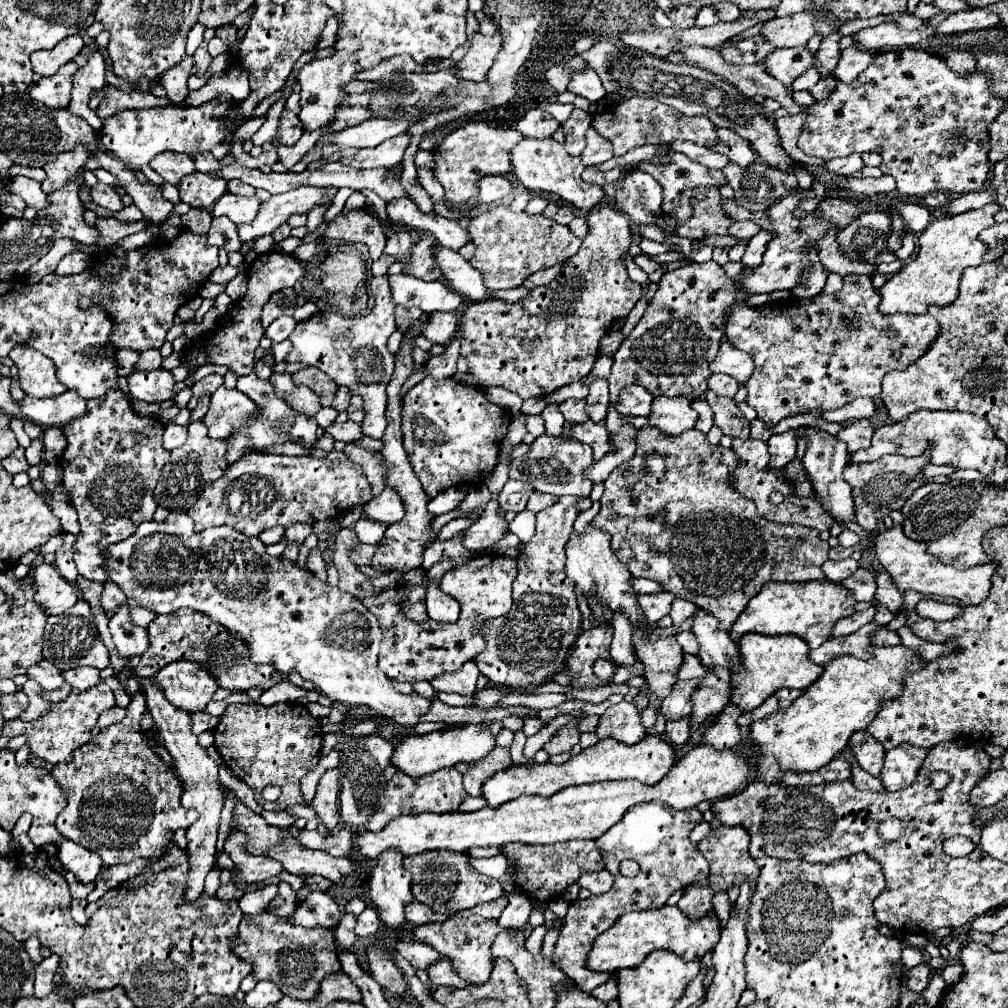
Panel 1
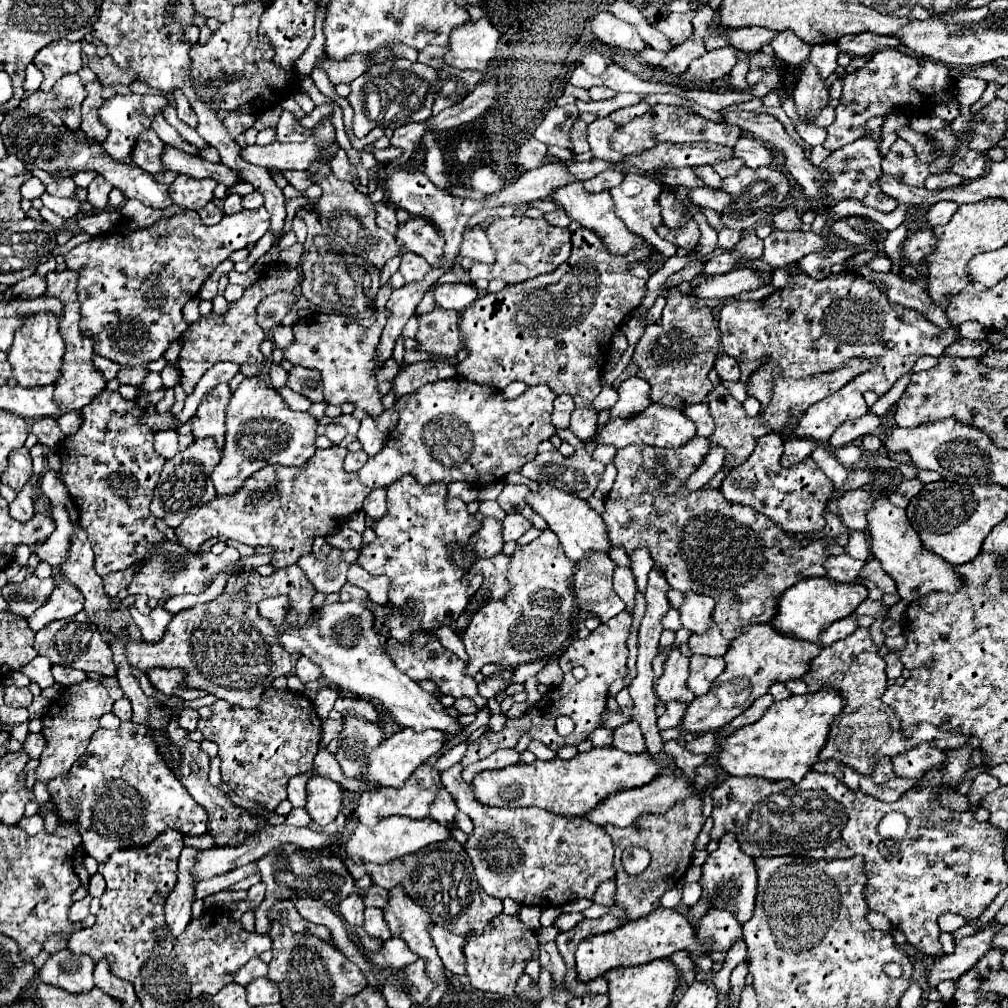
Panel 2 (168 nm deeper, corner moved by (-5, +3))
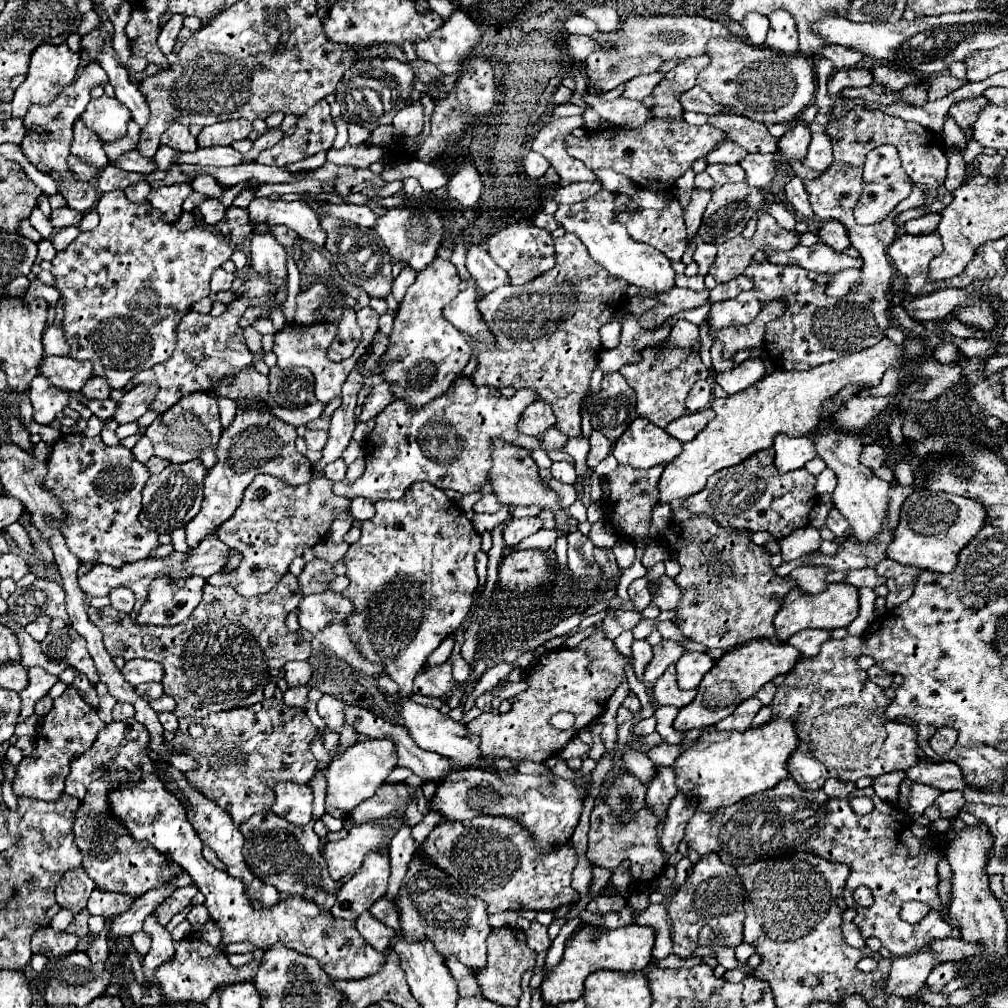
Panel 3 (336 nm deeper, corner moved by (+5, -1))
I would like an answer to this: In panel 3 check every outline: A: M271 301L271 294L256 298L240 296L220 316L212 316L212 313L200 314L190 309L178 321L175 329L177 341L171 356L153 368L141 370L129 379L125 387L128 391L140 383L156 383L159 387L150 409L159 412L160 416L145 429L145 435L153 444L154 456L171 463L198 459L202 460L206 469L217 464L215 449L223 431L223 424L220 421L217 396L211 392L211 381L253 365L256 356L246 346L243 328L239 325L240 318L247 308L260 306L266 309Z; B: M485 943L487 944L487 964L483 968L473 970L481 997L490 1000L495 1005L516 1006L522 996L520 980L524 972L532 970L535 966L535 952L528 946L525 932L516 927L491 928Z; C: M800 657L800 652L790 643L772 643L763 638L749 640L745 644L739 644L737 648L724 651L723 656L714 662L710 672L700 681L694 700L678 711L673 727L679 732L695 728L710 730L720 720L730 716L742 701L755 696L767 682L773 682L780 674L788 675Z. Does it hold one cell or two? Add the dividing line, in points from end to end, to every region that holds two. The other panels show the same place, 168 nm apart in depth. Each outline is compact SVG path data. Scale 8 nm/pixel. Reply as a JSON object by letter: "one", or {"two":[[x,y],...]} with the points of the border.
{"A":{"two":[[210,391],[193,391],[184,395],[160,414]]},"B":"one","C":"one"}

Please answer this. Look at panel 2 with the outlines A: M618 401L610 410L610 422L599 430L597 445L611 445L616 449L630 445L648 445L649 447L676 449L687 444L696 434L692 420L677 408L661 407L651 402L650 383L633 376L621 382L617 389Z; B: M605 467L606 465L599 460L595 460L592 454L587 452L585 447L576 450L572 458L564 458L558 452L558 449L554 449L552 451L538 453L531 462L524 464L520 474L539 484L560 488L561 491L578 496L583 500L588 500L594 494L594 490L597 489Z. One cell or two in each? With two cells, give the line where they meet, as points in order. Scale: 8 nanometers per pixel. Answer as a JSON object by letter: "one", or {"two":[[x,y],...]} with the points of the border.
{"A":{"two":[[652,402],[644,411],[636,415],[611,419]]},"B":"one"}

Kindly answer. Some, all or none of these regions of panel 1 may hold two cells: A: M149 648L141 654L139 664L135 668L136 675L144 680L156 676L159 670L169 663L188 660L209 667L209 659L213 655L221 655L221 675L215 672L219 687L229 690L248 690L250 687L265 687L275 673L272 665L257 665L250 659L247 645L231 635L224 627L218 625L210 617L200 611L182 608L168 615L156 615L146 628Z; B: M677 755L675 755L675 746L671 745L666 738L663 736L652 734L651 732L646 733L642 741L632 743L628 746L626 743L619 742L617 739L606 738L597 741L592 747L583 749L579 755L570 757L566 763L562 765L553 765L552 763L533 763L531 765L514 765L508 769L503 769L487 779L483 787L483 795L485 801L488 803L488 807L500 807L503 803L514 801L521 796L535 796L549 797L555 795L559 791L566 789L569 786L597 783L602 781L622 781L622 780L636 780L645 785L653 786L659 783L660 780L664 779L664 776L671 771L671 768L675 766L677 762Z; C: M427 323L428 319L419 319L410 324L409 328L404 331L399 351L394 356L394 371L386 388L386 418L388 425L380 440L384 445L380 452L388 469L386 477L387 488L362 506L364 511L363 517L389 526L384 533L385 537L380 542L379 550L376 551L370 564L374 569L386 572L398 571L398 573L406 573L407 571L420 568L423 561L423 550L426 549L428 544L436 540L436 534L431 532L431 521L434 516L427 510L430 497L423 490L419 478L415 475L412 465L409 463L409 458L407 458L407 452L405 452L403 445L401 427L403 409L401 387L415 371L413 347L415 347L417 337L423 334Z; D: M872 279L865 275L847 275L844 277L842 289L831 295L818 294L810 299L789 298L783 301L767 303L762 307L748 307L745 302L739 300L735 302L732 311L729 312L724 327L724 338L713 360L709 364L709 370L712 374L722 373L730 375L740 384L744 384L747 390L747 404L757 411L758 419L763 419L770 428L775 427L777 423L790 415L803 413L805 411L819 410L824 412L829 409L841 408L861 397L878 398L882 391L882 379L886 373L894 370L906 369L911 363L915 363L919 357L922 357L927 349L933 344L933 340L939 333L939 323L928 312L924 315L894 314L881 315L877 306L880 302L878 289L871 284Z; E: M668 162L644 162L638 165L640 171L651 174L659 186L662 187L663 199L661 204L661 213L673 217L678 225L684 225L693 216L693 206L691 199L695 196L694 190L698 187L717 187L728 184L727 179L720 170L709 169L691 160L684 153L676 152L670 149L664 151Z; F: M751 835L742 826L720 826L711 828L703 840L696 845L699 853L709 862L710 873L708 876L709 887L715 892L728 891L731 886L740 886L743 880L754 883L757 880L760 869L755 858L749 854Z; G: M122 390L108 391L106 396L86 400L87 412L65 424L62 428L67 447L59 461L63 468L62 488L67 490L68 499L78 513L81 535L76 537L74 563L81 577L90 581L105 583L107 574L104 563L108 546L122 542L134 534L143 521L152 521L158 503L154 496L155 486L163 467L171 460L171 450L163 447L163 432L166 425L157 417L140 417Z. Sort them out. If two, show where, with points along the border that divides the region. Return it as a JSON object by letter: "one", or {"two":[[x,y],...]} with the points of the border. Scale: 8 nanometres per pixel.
{"A":"one","B":"one","C":{"two":[[387,487],[397,491],[405,510],[404,515],[399,520],[388,525]]},"D":{"two":[[724,337],[739,349],[744,350],[752,358],[753,369],[744,384]]},"E":"one","F":"one","G":"one"}

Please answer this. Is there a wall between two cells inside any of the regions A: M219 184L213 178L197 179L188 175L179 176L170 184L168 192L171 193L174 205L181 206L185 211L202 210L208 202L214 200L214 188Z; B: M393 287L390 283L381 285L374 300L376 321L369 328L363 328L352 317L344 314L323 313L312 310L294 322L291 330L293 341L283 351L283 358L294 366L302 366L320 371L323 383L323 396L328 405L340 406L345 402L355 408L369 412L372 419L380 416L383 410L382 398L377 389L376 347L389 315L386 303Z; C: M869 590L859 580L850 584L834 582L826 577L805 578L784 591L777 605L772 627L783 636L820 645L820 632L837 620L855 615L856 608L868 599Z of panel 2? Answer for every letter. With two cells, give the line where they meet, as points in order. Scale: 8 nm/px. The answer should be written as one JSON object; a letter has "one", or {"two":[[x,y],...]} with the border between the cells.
{"A":"one","B":"one","C":"one"}

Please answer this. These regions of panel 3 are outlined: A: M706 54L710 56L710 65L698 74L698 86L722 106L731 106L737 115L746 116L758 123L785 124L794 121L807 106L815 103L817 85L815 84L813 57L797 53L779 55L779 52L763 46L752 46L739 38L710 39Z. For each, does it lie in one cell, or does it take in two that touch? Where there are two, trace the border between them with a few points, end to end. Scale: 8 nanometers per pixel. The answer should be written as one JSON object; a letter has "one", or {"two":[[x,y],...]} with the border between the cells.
{"A":"one"}

